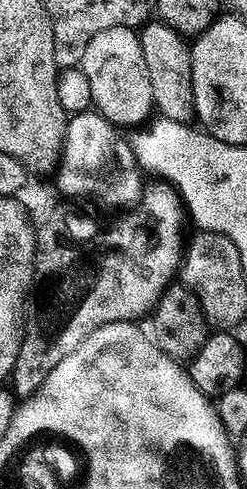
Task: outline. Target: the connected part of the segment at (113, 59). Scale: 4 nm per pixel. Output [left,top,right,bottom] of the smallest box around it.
[81,27,156,128]

